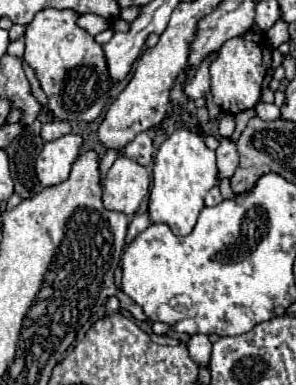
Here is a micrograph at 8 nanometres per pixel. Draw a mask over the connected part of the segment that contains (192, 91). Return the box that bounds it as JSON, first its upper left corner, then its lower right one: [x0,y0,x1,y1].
[186,54,218,100]

